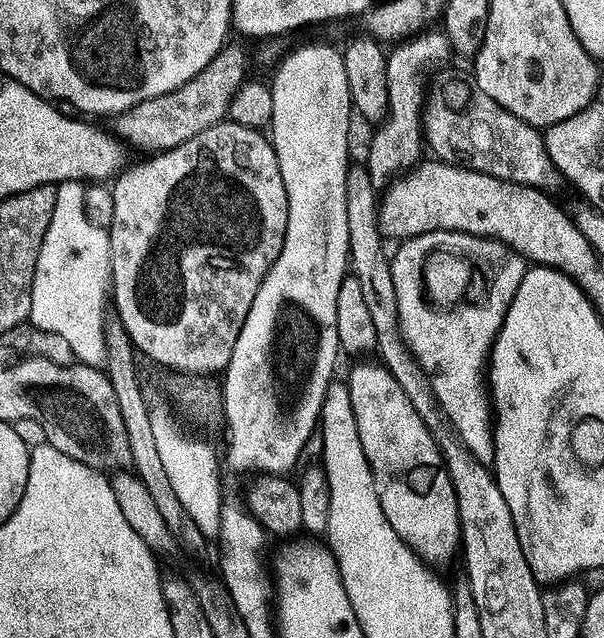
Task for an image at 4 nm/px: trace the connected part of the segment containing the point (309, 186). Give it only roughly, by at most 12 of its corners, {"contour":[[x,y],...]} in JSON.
{"contour":[[342,53],[277,61],[284,246],[220,380],[224,464],[290,474],[340,355]]}

